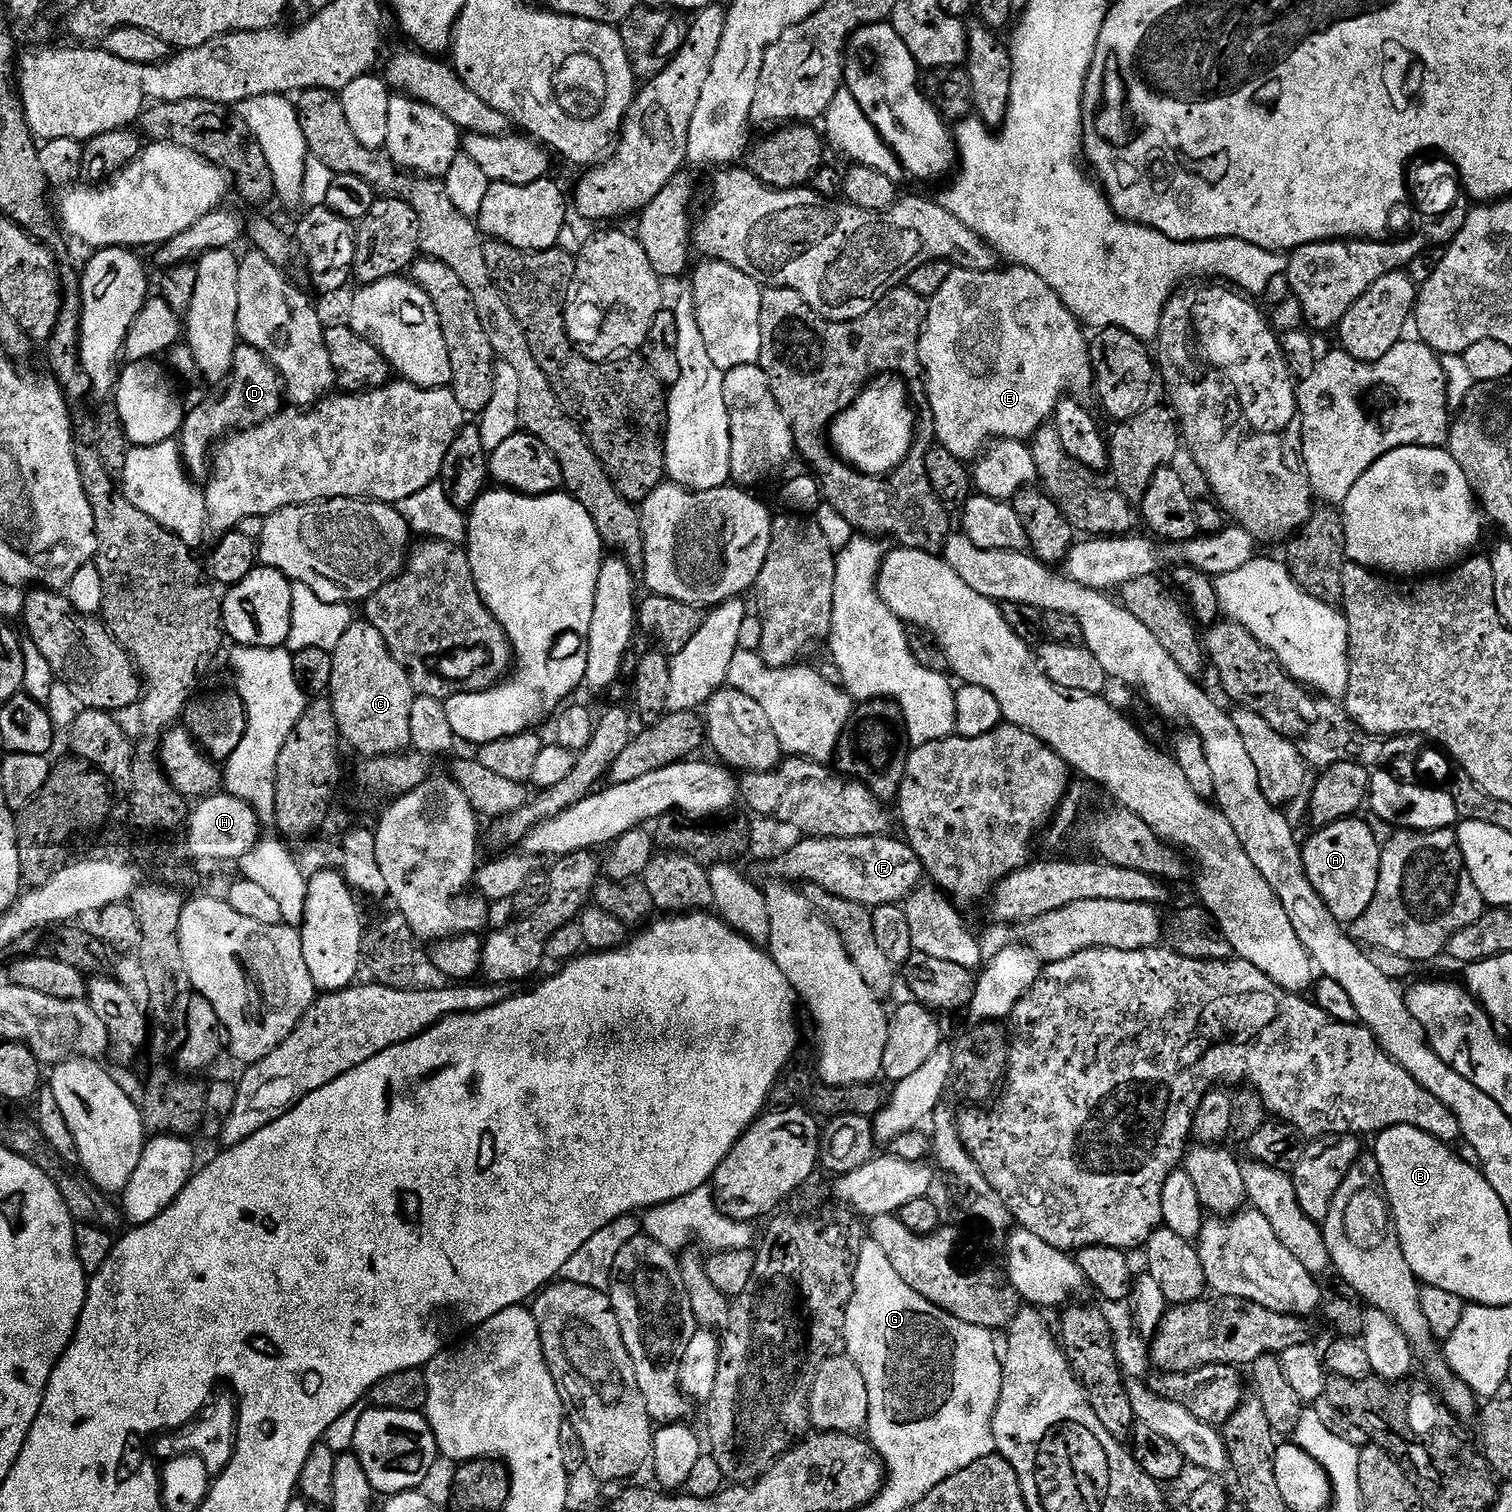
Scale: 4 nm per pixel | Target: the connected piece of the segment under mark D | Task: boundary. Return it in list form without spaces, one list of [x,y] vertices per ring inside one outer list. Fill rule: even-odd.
[[[237,344],[232,374],[226,381],[224,396],[208,400],[184,417],[184,426],[178,433],[180,453],[184,466],[193,480],[200,482],[210,472],[210,449],[233,430],[253,428],[277,416],[285,407],[286,389],[280,372],[254,346]]]

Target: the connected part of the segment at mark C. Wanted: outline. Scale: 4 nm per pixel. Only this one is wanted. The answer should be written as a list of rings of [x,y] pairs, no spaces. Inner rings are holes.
[[[357,619],[342,634],[342,642],[332,653],[332,665],[334,674],[330,678],[330,699],[334,718],[338,722],[343,743],[348,744],[356,752],[361,752],[361,757],[394,756],[407,752],[412,748],[410,738],[410,706],[418,695],[413,688],[408,671],[390,654],[386,646],[386,638],[367,619]]]

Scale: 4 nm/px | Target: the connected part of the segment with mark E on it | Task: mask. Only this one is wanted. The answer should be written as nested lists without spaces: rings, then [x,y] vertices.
[[[1019,266],[1004,267],[994,272],[975,272],[961,268],[953,270],[950,278],[946,278],[942,290],[938,290],[938,294],[934,294],[928,301],[928,317],[923,330],[920,331],[922,381],[924,380],[924,388],[928,391],[928,408],[932,411],[929,413],[936,427],[936,440],[939,447],[950,450],[954,458],[965,462],[975,461],[984,449],[995,441],[1027,441],[1053,419],[1060,400],[1065,399],[1069,394],[1080,394],[1076,392],[1084,392],[1087,388],[1089,390],[1094,384],[1092,358],[1089,352],[1090,340],[1087,335],[1084,337],[1085,329],[1076,319],[1076,315],[1064,305],[1062,298],[1058,298],[1058,294],[1054,294],[1054,290],[1050,290],[1050,286],[1046,286],[1046,282],[1042,282],[1042,278],[1038,278],[1038,274],[1034,274],[1034,270]]]

